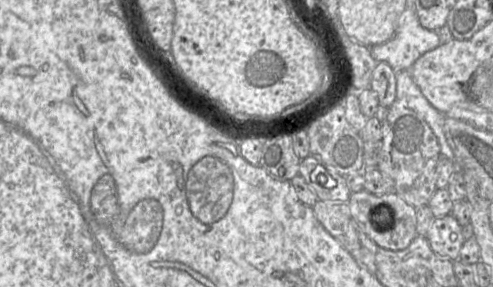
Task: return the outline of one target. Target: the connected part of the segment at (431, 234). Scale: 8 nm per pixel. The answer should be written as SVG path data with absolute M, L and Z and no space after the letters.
M450 214L435 219L425 237L436 254L452 261L458 259L460 250L467 240L463 227Z

